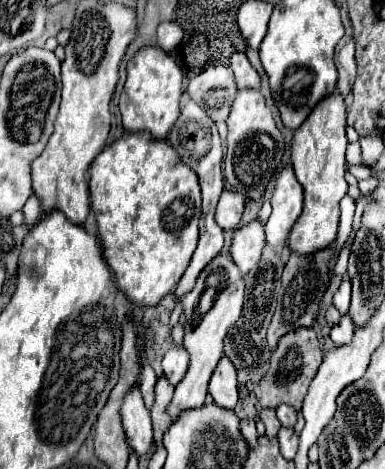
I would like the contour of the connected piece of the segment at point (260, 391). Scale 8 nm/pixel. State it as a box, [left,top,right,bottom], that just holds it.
[254,328,322,410]

